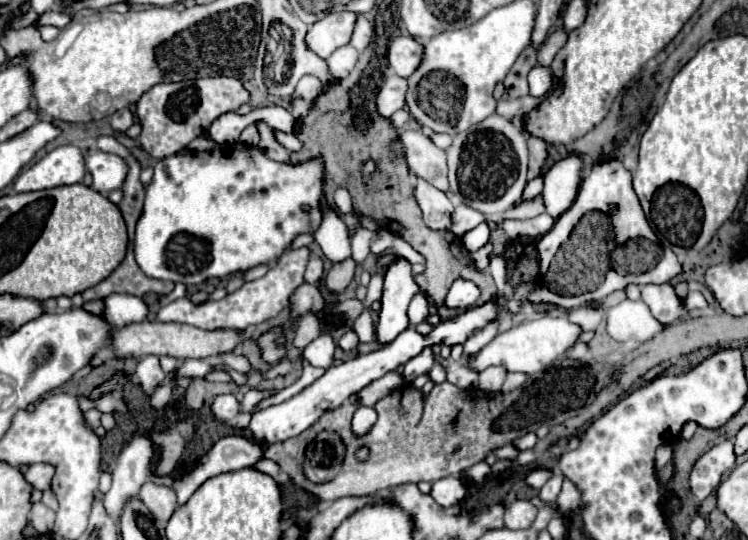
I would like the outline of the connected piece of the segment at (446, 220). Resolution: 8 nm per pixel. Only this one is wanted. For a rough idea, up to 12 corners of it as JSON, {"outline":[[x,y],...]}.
{"outline":[[419,179],[415,199],[427,227],[451,225],[453,203],[447,195]]}

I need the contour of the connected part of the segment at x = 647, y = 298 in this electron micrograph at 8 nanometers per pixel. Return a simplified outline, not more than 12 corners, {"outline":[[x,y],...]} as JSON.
{"outline":[[671,283],[643,285],[641,299],[661,325],[708,305],[699,291],[684,300]]}

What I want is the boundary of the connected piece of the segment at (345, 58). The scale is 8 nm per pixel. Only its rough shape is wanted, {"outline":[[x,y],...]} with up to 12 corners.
{"outline":[[355,47],[339,49],[327,59],[335,79],[347,77],[357,63]]}

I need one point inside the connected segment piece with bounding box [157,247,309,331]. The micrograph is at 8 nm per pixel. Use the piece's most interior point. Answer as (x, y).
(262, 299)

